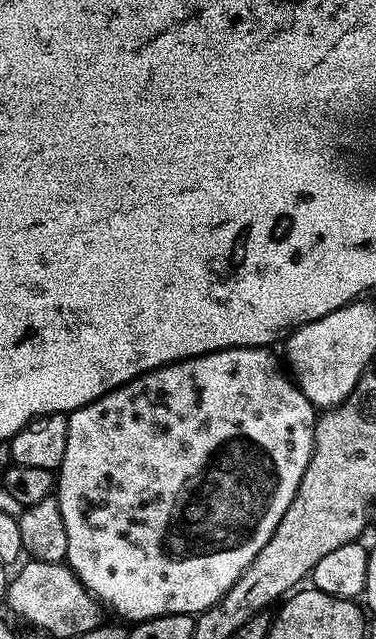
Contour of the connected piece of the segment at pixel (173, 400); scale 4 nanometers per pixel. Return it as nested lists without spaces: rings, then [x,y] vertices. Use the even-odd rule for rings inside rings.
[[[224,348],[195,358],[180,360],[142,376],[103,394],[95,402],[68,413],[67,450],[63,450],[63,462],[55,476],[55,497],[62,511],[63,526],[67,530],[65,560],[74,574],[83,582],[90,594],[97,597],[106,609],[128,622],[140,622],[167,614],[200,614],[206,612],[255,562],[255,554],[267,546],[267,538],[275,534],[279,518],[287,514],[287,506],[299,490],[299,482],[311,462],[313,435],[318,413],[313,403],[291,379],[282,361],[264,348]]]

